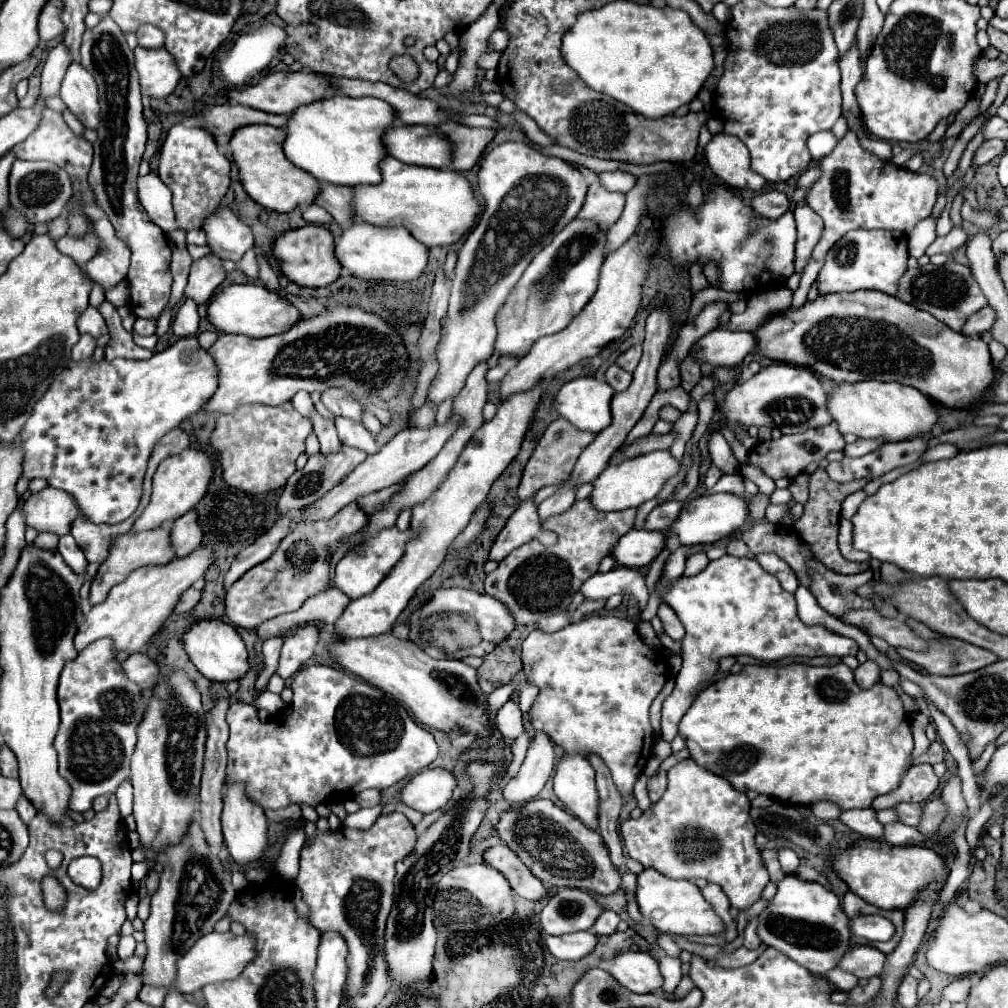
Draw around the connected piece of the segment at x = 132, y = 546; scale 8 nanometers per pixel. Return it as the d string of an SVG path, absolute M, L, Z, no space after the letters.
M157 527L157 529L151 529L151 531L141 531L141 533L129 531L125 535L115 537L109 545L107 559L101 563L97 577L91 583L91 595L89 595L91 605L105 601L111 587L123 583L129 577L131 571L135 571L139 567L147 567L147 565L165 565L173 559L175 559L175 549L173 549L173 543L171 543L169 527Z

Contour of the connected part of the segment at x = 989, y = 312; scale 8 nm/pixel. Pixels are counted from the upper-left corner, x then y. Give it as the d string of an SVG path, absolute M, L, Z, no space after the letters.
M987 305L981 311L977 311L973 317L967 319L963 333L965 335L981 335L981 333L989 331L993 327L993 323L995 323L995 311Z

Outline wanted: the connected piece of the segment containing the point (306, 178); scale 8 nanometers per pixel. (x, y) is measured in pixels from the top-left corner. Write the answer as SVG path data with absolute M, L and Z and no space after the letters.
M245 125L235 129L229 147L231 147L233 161L239 169L241 185L247 191L247 195L255 203L267 209L287 213L303 203L311 203L311 197L315 197L315 185L319 181L309 173L303 173L303 169L295 167L291 161L287 161L281 143L283 143L283 131L279 127Z

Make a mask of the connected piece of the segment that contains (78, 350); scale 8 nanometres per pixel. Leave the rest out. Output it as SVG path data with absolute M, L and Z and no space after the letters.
M81 335L79 343L71 351L71 361L75 361L75 363L85 361L93 355L93 351L95 351L95 339L91 335Z

